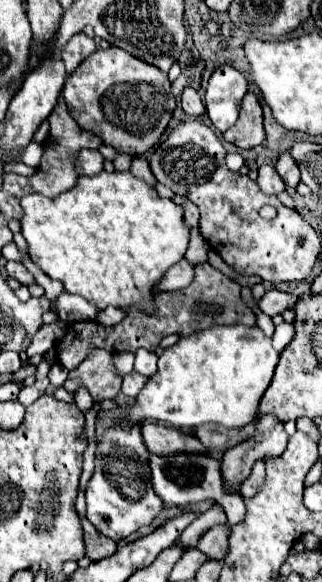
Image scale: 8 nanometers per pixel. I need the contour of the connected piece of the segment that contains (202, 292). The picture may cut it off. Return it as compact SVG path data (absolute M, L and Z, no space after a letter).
M201 263L195 267L195 279L189 287L169 293L157 293L155 295L157 313L145 315L139 311L129 311L125 319L119 325L103 327L93 321L81 321L69 325L65 337L59 343L59 361L65 369L75 369L93 349L105 349L109 353L135 353L137 349L149 349L155 351L163 337L167 335L179 335L187 337L195 331L203 331L213 325L255 325L255 313L243 303L241 299L241 287L225 277L219 269L211 267L209 263Z

